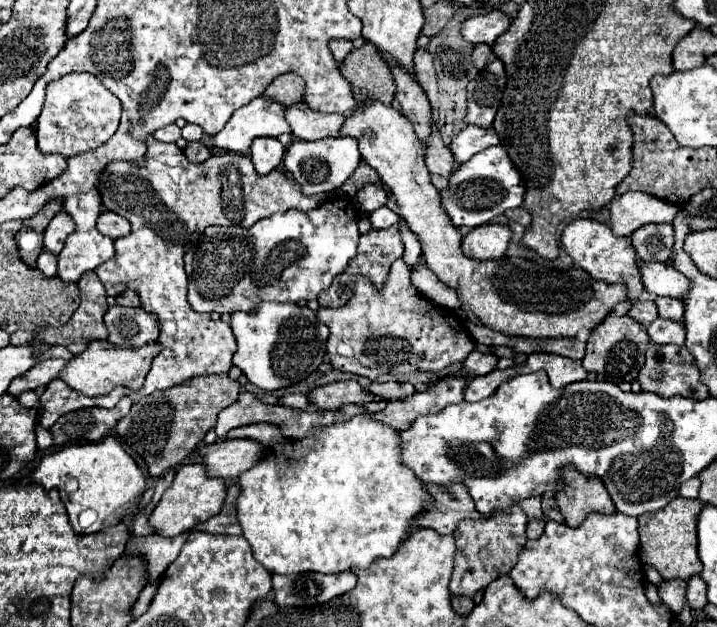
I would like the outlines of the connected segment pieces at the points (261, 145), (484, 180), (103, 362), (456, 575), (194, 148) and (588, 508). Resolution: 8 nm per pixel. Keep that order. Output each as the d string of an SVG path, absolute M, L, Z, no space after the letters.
M255 138L251 144L251 160L255 164L257 174L269 174L275 170L285 154L285 146L277 138Z
M491 146L481 150L469 162L461 164L453 176L449 178L449 188L441 192L443 208L447 210L453 226L483 226L489 224L493 218L501 216L509 208L519 208L525 198L525 182L515 170L515 164L509 160L507 150L503 146Z
M107 340L91 342L85 352L81 352L79 356L69 360L65 370L61 370L59 378L63 382L67 382L73 390L77 390L85 396L101 396L101 394L111 392L117 386L125 386L125 388L131 388L137 392L145 382L145 376L151 368L151 360L159 352L161 352L161 346L157 342L141 346L141 348L119 348L119 346L109 344Z
M515 504L509 514L499 512L491 518L483 520L463 520L455 530L455 570L451 576L451 594L453 596L467 596L473 598L477 590L487 588L495 578L507 574L511 566L515 566L519 552L523 550L527 536L527 516Z
M189 142L187 148L185 148L185 154L187 154L187 158L189 158L191 162L201 164L203 160L207 160L207 158L211 156L211 150L209 150L209 146L203 144L203 142Z
M567 466L563 468L561 482L567 484L555 492L555 500L569 526L579 526L591 512L615 514L613 500L599 478L579 474L579 470Z

